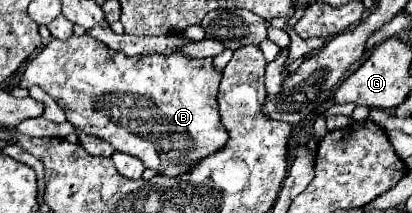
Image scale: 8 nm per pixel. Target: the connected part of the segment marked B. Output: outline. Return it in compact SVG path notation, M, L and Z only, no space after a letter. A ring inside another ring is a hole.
M73 35L67 41L51 39L39 55L35 55L21 77L21 87L37 85L51 95L65 111L67 121L87 135L105 139L117 151L139 157L159 175L179 177L205 157L227 145L227 131L221 125L217 109L217 87L221 73L213 69L213 59L187 59L173 55L135 55L127 57L101 45L91 35Z

